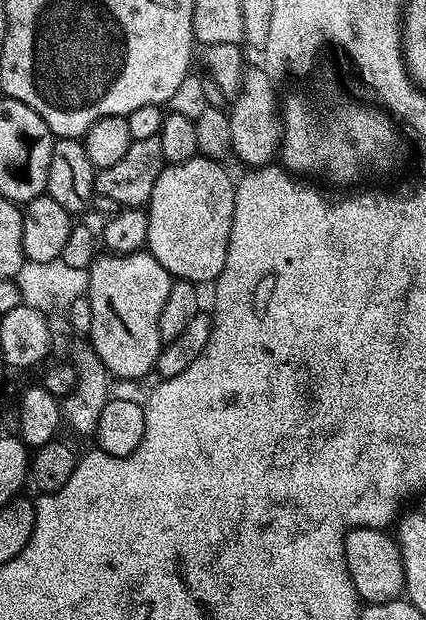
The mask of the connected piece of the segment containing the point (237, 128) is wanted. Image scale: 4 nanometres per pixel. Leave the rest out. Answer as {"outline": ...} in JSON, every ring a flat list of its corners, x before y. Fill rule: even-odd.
{"outline":[[249,65,244,72,238,96,231,99,230,140,232,153,241,158,248,166,264,166,271,160,282,146,282,118,276,114,276,90,274,80,259,65]]}

